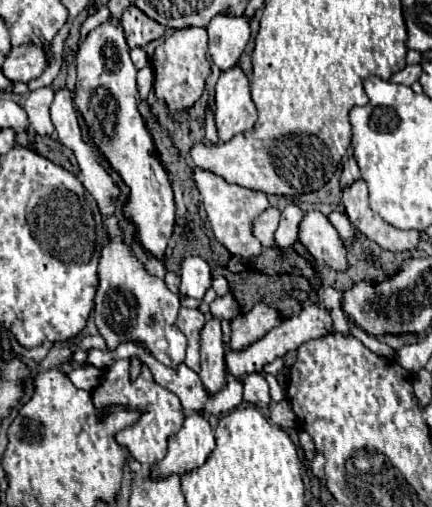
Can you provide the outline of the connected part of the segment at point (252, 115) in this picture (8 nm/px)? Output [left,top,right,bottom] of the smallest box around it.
[214,65,258,141]

